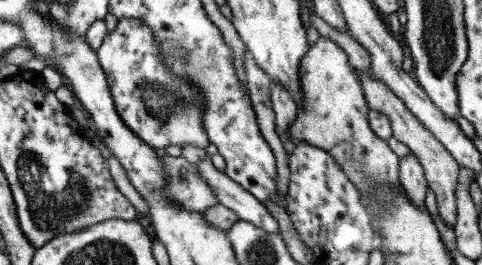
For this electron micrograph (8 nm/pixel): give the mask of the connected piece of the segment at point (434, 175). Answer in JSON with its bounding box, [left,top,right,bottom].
[356,71,459,230]

